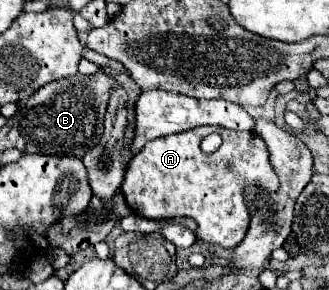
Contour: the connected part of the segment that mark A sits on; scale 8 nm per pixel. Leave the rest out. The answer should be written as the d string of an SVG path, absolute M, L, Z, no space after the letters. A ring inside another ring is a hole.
M196 127L148 141L146 147L130 159L122 191L136 215L146 219L192 217L198 223L196 237L200 241L232 249L244 239L250 225L250 211L242 195L246 185L256 185L266 191L278 191L280 187L264 141L254 131ZM214 131L222 135L224 143L216 153L204 155L200 141Z

